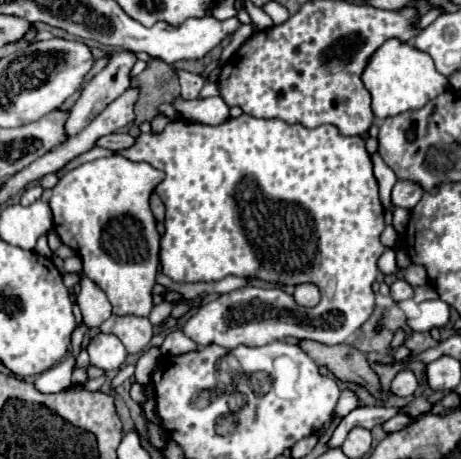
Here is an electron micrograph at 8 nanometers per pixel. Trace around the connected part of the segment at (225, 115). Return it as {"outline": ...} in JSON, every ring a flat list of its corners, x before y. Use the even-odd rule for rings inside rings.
{"outline":[[222,96,216,98,196,98,196,100,182,100,178,98,174,102,174,108,186,116,190,122,200,122,200,124,220,124,230,118,230,108,224,102]]}

